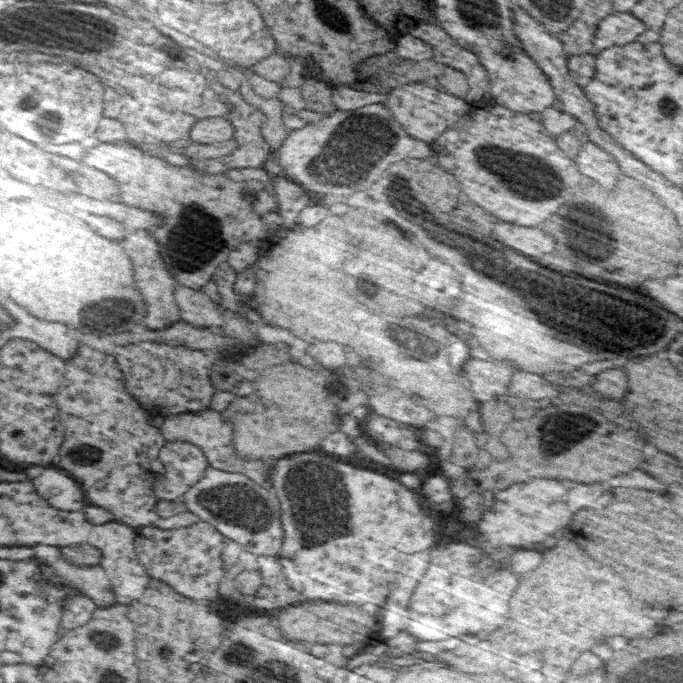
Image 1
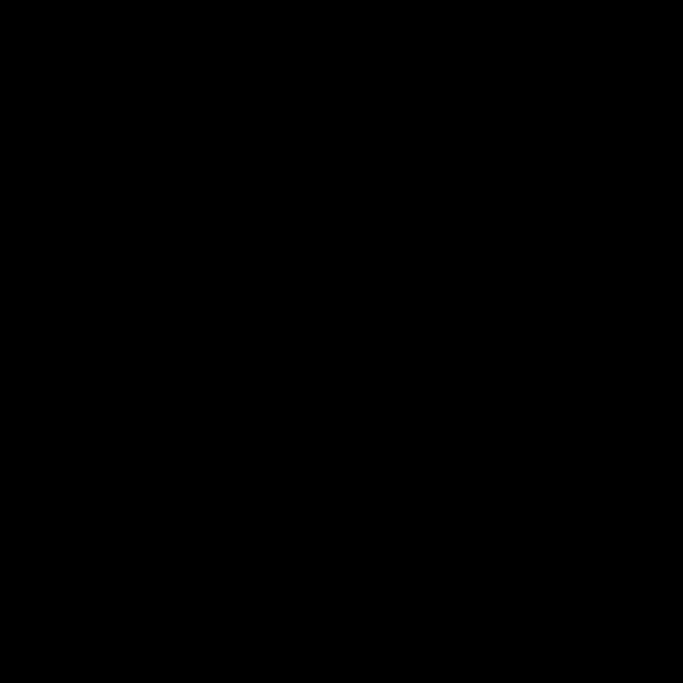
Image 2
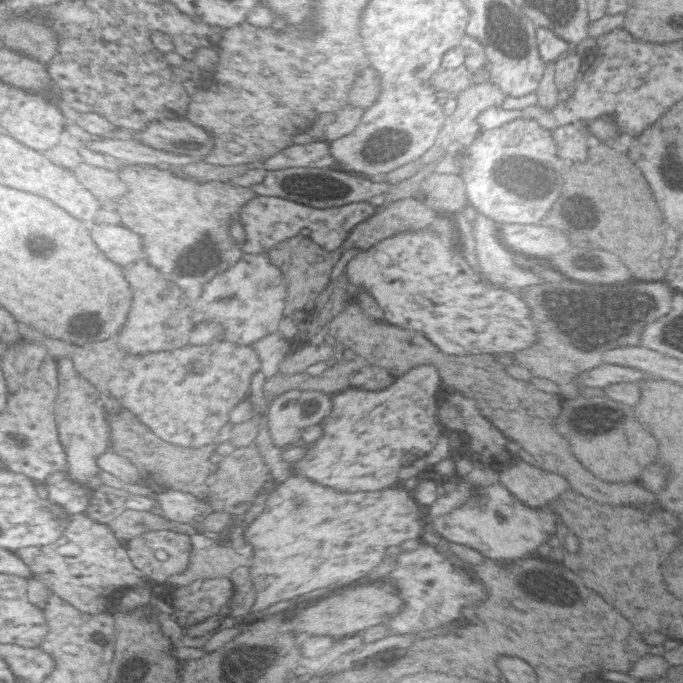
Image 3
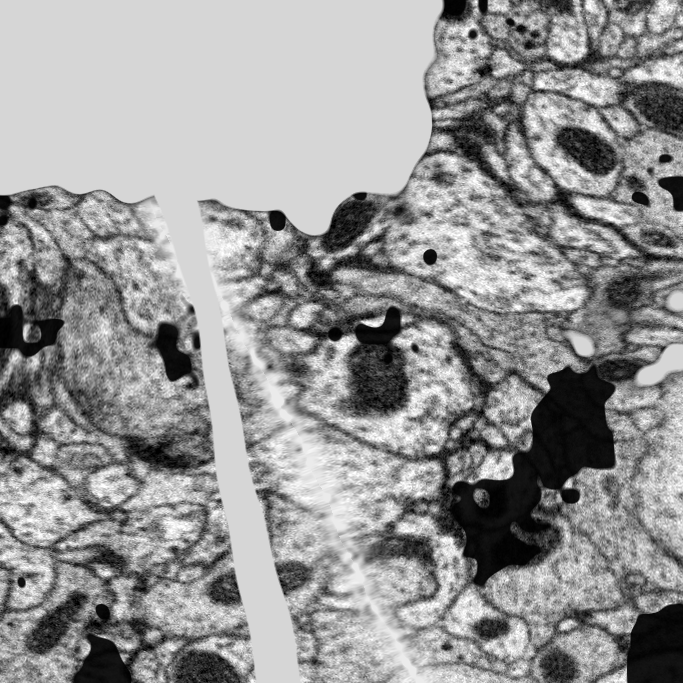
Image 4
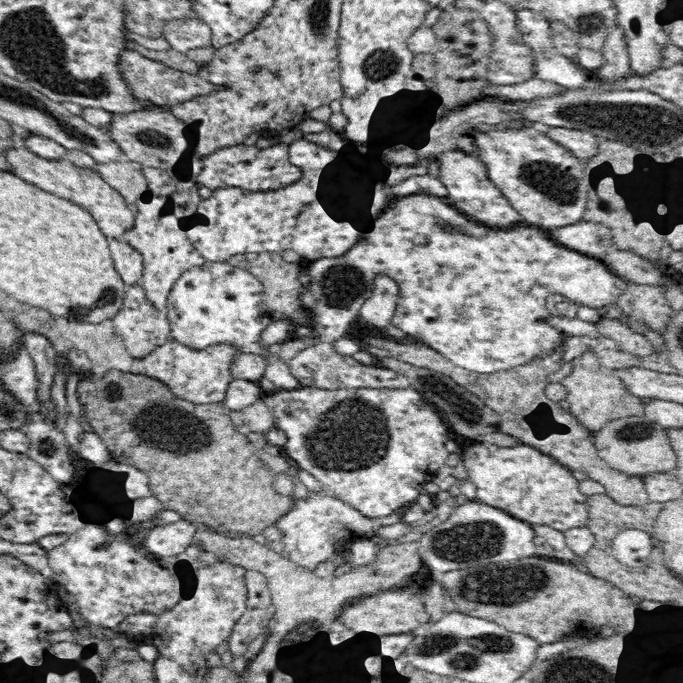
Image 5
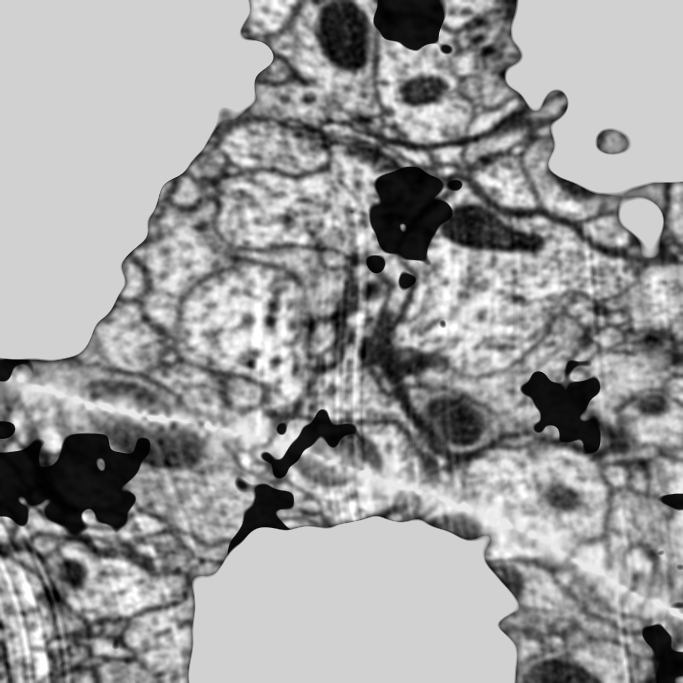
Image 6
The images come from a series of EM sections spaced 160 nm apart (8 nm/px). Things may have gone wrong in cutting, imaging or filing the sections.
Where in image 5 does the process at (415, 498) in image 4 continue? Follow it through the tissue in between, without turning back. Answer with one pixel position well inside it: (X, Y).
(314, 528)

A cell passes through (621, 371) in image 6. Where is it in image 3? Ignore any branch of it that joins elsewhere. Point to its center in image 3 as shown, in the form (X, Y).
(578, 321)

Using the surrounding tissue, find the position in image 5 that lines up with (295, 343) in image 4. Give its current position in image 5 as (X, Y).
(301, 391)

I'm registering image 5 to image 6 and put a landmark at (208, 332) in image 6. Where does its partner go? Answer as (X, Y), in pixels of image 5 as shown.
(187, 320)

